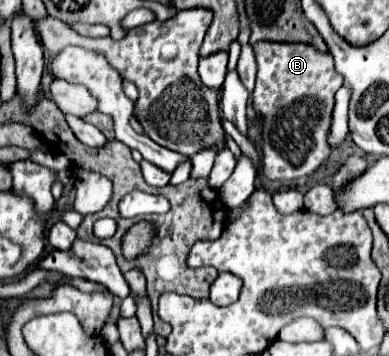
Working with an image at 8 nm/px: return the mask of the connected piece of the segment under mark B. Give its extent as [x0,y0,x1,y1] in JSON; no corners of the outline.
[253,40,343,180]

